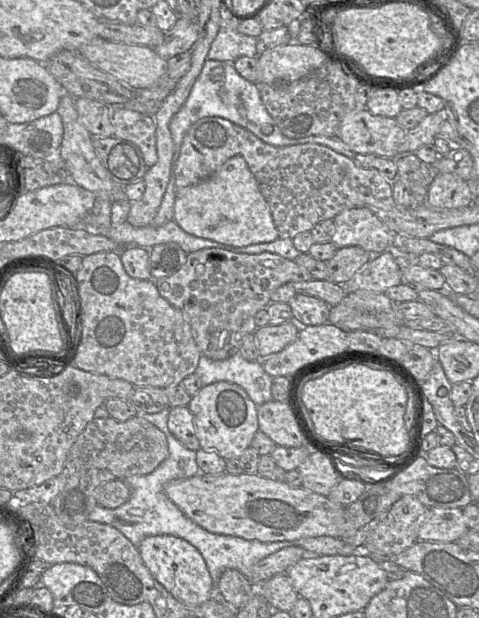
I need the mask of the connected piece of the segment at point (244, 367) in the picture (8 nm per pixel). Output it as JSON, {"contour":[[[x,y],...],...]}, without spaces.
{"contour":[[[239,352],[224,360],[212,360],[201,355],[194,372],[207,386],[224,381],[242,387],[256,406],[272,399],[273,377],[264,370],[261,360],[248,361]]]}

